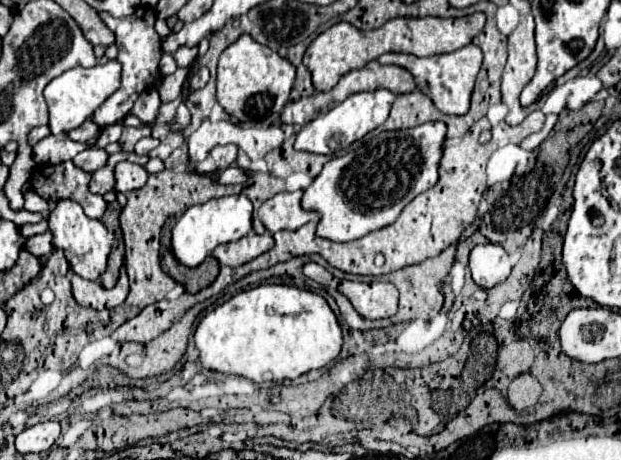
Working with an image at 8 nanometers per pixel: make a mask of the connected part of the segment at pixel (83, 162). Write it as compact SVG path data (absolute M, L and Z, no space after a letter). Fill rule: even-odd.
M87 148L73 158L73 164L79 166L81 170L87 170L87 172L99 170L101 166L105 166L105 162L107 162L107 152L95 150L95 148Z

